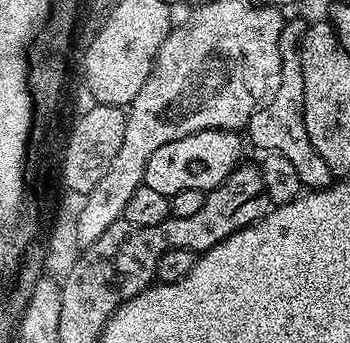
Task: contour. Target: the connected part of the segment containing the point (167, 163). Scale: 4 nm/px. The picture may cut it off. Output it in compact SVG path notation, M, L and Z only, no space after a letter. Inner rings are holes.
M205 130L172 140L172 144L164 144L164 148L158 149L152 160L148 160L143 183L167 196L184 192L184 188L212 191L243 161L242 142L244 146L243 135L233 130Z

